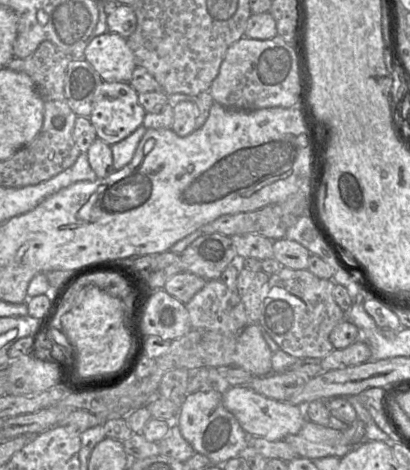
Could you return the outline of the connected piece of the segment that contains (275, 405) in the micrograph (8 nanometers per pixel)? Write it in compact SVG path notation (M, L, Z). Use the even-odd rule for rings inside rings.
M231 386L222 392L222 403L237 419L248 436L262 437L267 440L283 440L296 434L306 421L304 406L293 405L263 396L248 386Z

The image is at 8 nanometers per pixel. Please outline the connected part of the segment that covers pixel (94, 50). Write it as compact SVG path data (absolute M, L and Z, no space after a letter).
M109 31L88 42L83 58L94 67L102 80L107 82L128 83L137 67L126 38Z

